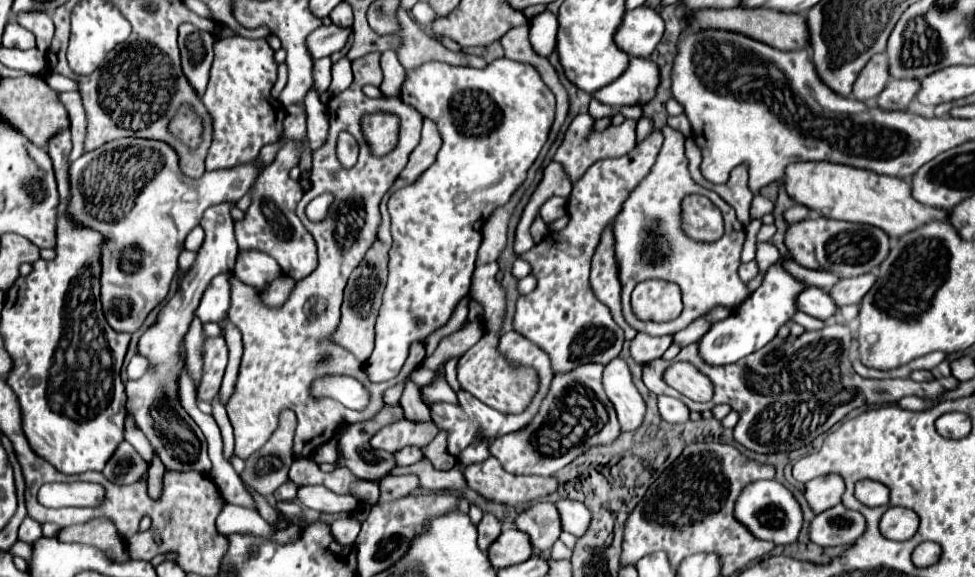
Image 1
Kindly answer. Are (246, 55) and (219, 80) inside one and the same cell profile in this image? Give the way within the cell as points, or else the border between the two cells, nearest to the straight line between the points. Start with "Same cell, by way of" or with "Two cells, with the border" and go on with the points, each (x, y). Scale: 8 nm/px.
Same cell, by way of (220, 66)

